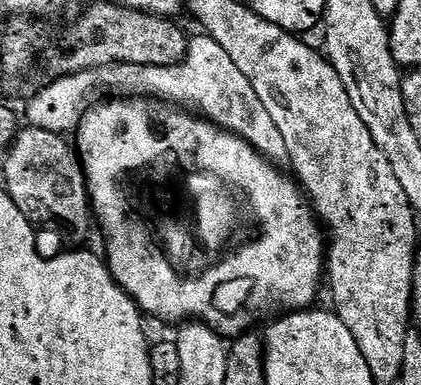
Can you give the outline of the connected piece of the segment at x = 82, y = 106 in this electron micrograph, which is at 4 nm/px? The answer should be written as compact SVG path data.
M203 32L197 35L187 41L185 58L175 66L104 64L49 81L35 96L29 97L27 104L30 105L26 108L26 116L30 120L27 121L40 130L68 134L77 129L82 115L91 107L92 101L103 97L100 95L106 92L110 93L104 95L125 99L150 98L150 95L156 93L170 98L174 103L171 105L181 106L210 123L217 124L225 132L239 136L273 165L289 167L290 155L284 138L248 78L237 69L236 62L232 61L228 52L215 39Z

